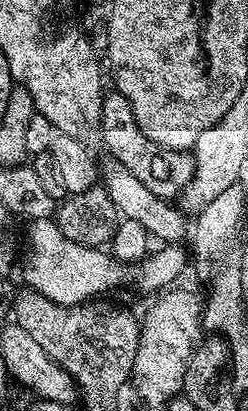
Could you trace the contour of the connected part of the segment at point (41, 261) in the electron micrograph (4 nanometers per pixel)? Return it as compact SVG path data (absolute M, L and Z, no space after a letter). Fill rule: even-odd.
M49 217L29 222L26 229L24 279L29 284L27 286L62 306L79 305L91 300L95 293L104 293L124 284L134 285L146 293L161 292L176 283L174 281L190 261L187 250L181 244L166 243L156 254L153 252L137 262L124 264L103 248L90 248L72 242L60 231L57 222Z

